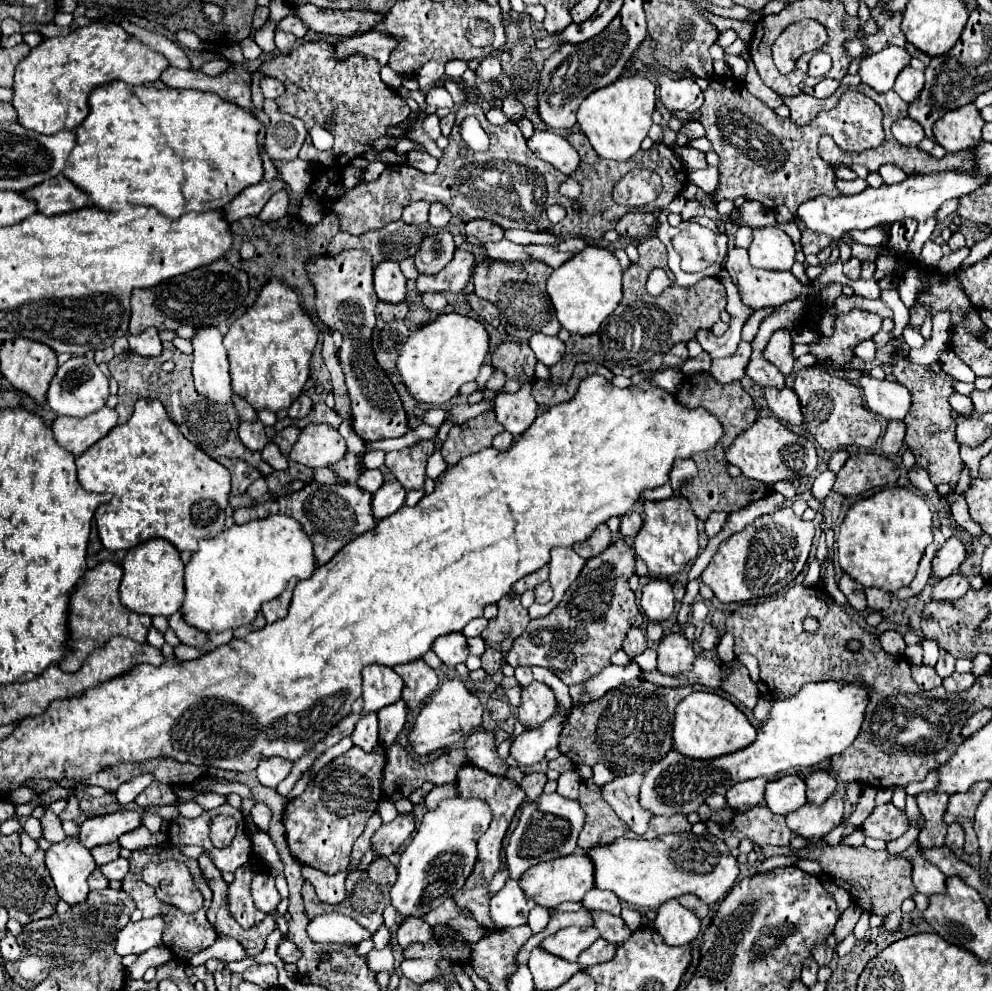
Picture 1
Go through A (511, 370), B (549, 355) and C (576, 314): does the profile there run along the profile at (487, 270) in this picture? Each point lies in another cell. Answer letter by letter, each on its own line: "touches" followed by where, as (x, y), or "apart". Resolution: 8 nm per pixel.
A: touches (516, 340)
B: touches (542, 332)
C: touches (551, 301)

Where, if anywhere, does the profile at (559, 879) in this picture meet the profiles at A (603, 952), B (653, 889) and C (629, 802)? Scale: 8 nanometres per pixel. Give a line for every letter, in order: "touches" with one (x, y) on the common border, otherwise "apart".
A: apart
B: touches (592, 868)
C: apart

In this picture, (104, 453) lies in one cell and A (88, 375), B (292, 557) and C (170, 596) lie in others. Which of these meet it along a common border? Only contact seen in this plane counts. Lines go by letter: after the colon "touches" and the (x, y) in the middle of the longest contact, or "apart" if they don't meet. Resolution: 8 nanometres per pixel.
A: apart
B: touches (206, 538)
C: touches (154, 538)

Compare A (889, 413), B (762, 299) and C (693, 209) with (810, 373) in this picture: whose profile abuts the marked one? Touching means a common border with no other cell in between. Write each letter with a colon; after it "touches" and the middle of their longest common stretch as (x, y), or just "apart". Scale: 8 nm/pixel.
A: touches (864, 401)
B: apart
C: apart

